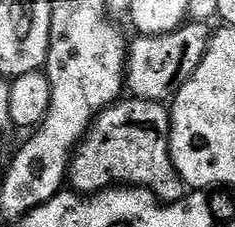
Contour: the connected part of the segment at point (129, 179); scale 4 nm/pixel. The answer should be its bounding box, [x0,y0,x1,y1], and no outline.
[69,99,189,203]

